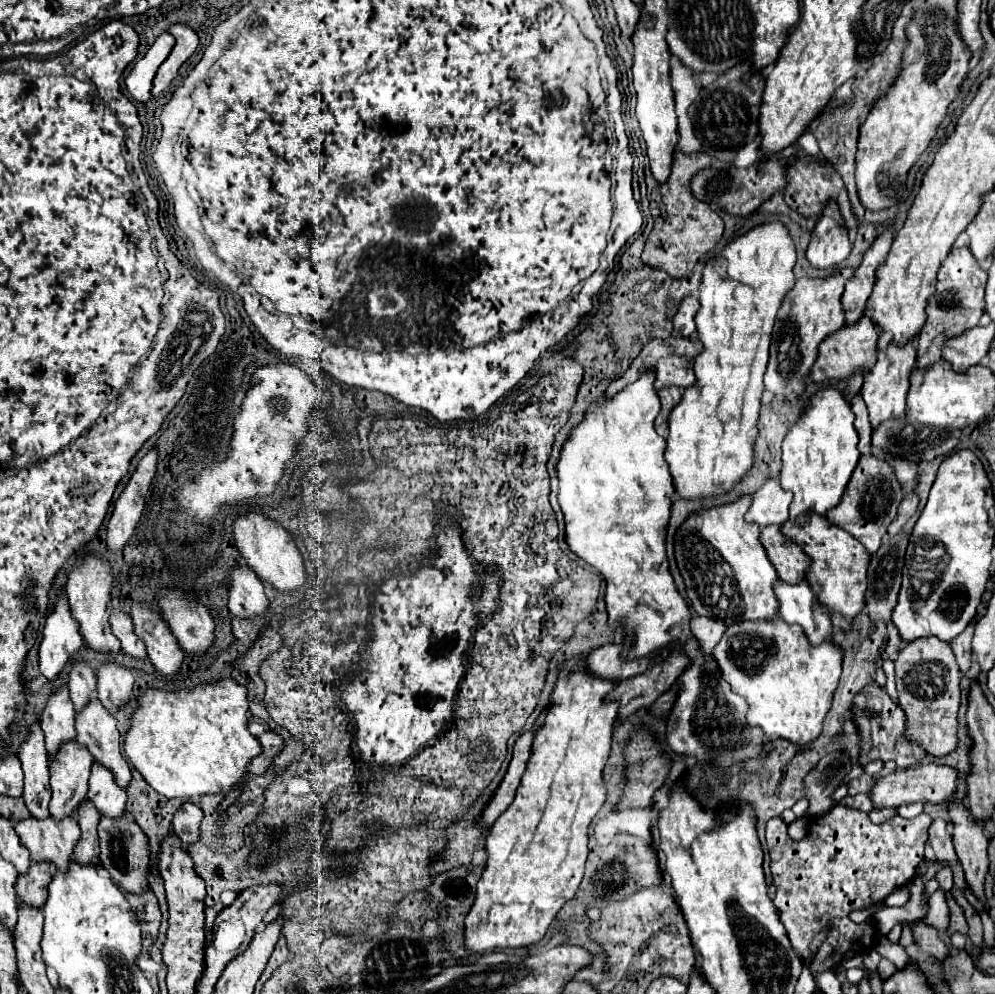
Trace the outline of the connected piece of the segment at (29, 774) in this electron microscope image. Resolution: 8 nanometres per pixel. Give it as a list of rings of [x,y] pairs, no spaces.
[[[33,723],[29,727],[29,733],[19,747],[19,759],[25,773],[23,787],[25,805],[31,815],[43,819],[49,815],[47,805],[51,799],[51,791],[49,791],[49,759],[39,723]]]

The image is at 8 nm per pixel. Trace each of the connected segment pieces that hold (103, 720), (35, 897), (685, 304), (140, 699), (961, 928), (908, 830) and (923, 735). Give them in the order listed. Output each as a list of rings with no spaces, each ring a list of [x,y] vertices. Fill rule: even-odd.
[[[95,695],[81,711],[75,713],[75,725],[77,741],[91,751],[95,761],[105,763],[105,767],[117,775],[117,783],[121,783],[121,787],[127,787],[131,769],[121,751],[121,733],[117,729],[117,721]]]
[[[31,863],[29,871],[17,875],[15,891],[23,903],[33,907],[41,907],[47,899],[47,885],[51,879],[51,865],[49,863]]]
[[[687,295],[683,301],[681,301],[681,307],[679,311],[675,313],[673,317],[673,325],[675,325],[675,335],[681,335],[681,337],[691,337],[695,333],[695,323],[693,323],[693,315],[697,311],[697,305],[699,301],[691,295]]]
[[[223,677],[219,681],[211,681],[211,683],[199,683],[195,687],[185,687],[185,689],[177,689],[177,691],[165,691],[165,689],[145,689],[143,693],[139,693],[135,697],[135,711],[131,713],[131,725],[127,729],[127,735],[125,735],[125,755],[127,759],[135,765],[135,769],[145,777],[145,781],[161,795],[167,795],[167,797],[183,797],[183,799],[195,799],[203,793],[225,793],[225,799],[233,801],[241,791],[237,789],[237,785],[241,783],[241,775],[247,771],[247,763],[257,757],[257,753],[261,753],[261,745],[257,743],[257,739],[247,731],[247,709],[249,709],[249,703],[247,703],[247,689],[245,685],[237,683],[233,677]]]
[[[947,893],[947,903],[949,903],[949,909],[951,909],[951,925],[949,925],[949,935],[953,935],[955,931],[959,931],[959,933],[967,933],[967,923],[965,923],[965,917],[963,917],[963,911],[961,911],[961,907],[953,901],[953,897],[951,897],[951,893]]]
[[[835,805],[825,815],[811,819],[807,837],[801,841],[789,839],[787,825],[781,817],[767,823],[765,837],[773,883],[777,887],[775,907],[779,909],[781,923],[787,929],[793,949],[801,957],[809,957],[813,937],[823,927],[831,925],[825,943],[811,963],[813,975],[819,971],[835,971],[847,951],[865,953],[873,947],[875,927],[871,921],[853,923],[849,913],[855,909],[869,909],[897,887],[911,883],[925,853],[929,823],[931,817],[921,813],[913,819],[895,815],[881,825],[875,825],[867,813],[843,805]]]
[[[925,637],[907,643],[899,657],[895,659],[897,671],[897,693],[899,703],[907,715],[907,737],[927,753],[935,757],[943,757],[957,747],[957,711],[961,705],[961,689],[959,689],[959,667],[949,643],[941,643],[941,639]]]

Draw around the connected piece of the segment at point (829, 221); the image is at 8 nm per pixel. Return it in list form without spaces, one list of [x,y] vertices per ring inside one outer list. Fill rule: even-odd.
[[[829,199],[825,205],[807,247],[807,259],[817,269],[829,269],[847,259],[851,251],[849,231],[839,213],[839,205]]]

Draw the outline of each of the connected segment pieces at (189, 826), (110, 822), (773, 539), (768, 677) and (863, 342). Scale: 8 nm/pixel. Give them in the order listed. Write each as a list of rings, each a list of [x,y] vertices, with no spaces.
[[[185,801],[173,817],[173,831],[181,837],[183,843],[195,843],[199,839],[201,821],[203,821],[203,811],[195,803]]]
[[[125,811],[121,817],[111,819],[101,815],[99,821],[99,847],[101,847],[101,865],[109,871],[111,879],[125,887],[131,893],[141,893],[147,889],[147,871],[149,871],[149,843],[141,827],[137,827],[133,815]]]
[[[779,525],[763,527],[759,541],[761,541],[769,561],[773,563],[777,575],[783,581],[799,583],[805,577],[805,569],[809,565],[809,559],[797,543],[793,543],[791,539],[785,539],[781,535]]]
[[[783,619],[741,621],[727,627],[727,631],[723,633],[721,641],[713,651],[713,659],[719,665],[721,677],[731,685],[731,691],[747,699],[749,703],[747,723],[751,727],[761,727],[763,733],[777,735],[797,745],[807,745],[821,735],[825,715],[831,709],[833,693],[841,677],[843,649],[839,645],[835,645],[833,641],[811,645],[799,625],[789,625]]]
[[[865,315],[857,323],[845,325],[837,333],[825,337],[819,345],[817,361],[811,367],[811,379],[817,381],[817,383],[827,383],[833,377],[839,377],[839,379],[849,377],[857,369],[861,369],[863,373],[869,371],[869,367],[873,367],[873,359],[875,359],[875,353],[877,353],[877,337],[879,335],[877,335],[875,325]]]

